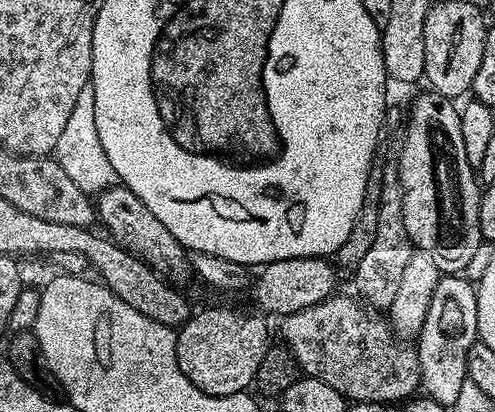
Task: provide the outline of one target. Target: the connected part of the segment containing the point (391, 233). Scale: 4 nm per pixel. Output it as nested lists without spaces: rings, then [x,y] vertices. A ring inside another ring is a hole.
[[[395,163],[384,167],[384,177],[380,187],[378,202],[378,230],[374,234],[374,242],[370,250],[366,250],[366,258],[354,270],[356,288],[359,299],[371,308],[386,310],[394,302],[402,273],[410,263],[410,254],[414,251],[412,239],[406,234],[406,222],[402,222],[402,186],[398,178]]]

